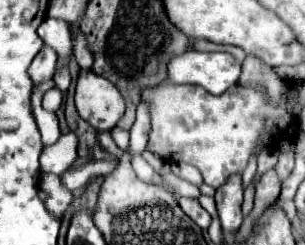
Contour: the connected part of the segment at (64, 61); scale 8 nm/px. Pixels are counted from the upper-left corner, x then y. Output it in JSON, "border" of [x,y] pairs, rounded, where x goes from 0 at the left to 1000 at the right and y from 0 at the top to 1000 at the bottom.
{"border":[[[151,69],[121,118],[125,143],[151,184],[177,192],[190,216],[190,265],[223,265],[223,233],[236,216],[236,143],[230,102],[203,78]]]}

